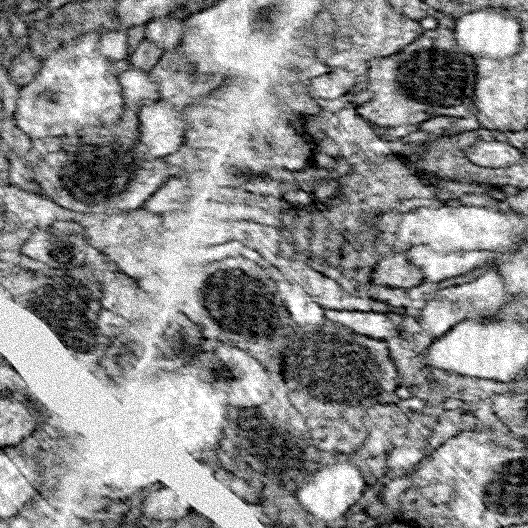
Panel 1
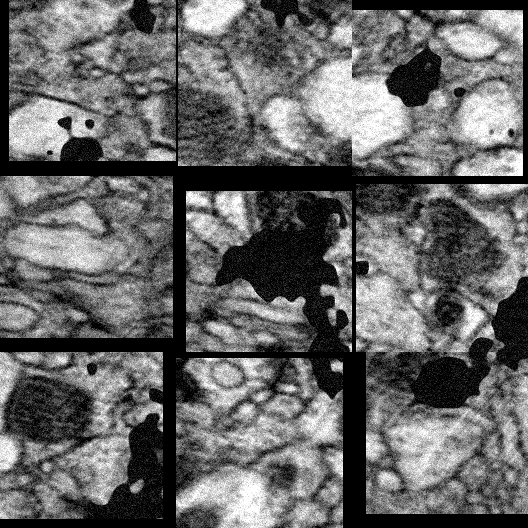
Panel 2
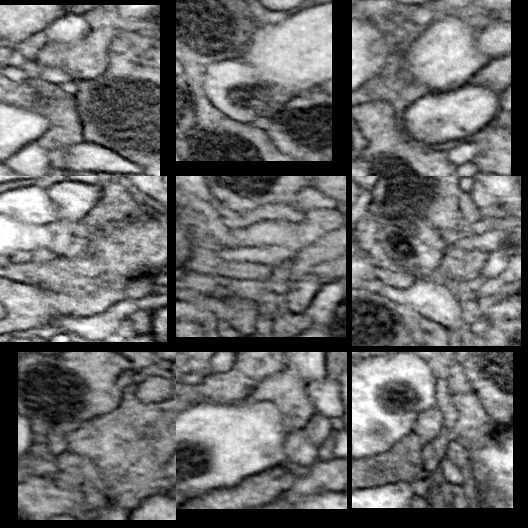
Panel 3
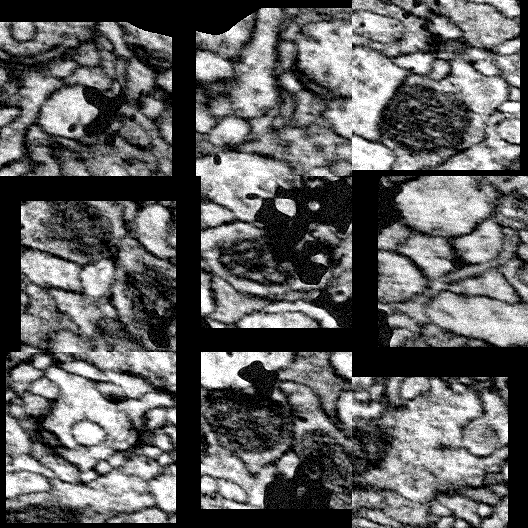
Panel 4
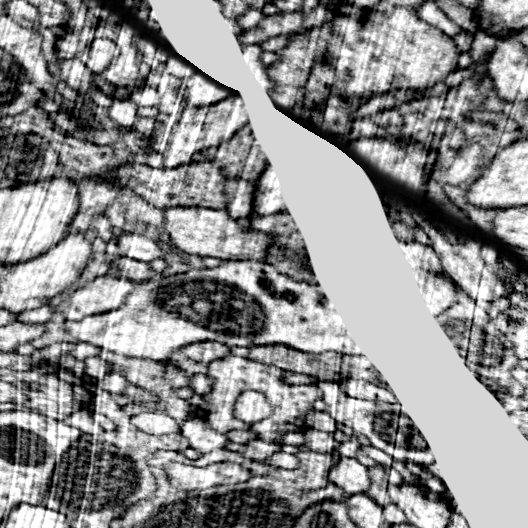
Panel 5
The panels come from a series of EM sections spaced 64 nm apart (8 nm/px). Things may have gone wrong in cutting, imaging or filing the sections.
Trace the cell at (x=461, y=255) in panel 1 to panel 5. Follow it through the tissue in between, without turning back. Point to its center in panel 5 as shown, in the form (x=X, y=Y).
(x=101, y=296)

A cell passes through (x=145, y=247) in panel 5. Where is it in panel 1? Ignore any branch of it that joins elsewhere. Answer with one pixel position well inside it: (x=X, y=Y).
(x=396, y=296)

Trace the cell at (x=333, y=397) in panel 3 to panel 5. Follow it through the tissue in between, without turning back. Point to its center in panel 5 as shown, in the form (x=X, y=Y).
(x=362, y=511)

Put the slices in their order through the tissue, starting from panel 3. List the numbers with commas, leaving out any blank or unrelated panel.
3, 1, 2, 4, 5

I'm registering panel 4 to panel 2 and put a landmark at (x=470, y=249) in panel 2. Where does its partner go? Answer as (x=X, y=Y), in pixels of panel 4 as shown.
(x=344, y=481)

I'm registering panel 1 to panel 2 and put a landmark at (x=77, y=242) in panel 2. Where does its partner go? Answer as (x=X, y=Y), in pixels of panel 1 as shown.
(x=436, y=236)

